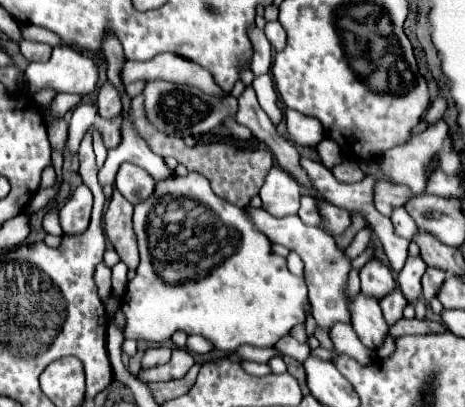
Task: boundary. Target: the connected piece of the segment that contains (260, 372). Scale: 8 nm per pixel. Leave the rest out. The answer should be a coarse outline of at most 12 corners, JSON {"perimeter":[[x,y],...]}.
{"perimeter":[[242,361],[241,366],[247,373],[264,376],[271,373],[268,364]]}

